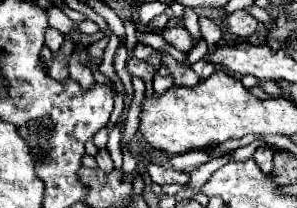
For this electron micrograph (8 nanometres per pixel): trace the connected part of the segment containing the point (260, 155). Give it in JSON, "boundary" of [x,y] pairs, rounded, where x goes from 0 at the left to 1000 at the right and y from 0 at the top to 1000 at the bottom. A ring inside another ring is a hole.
{"boundary":[[[875,702],[862,731],[855,731],[855,779],[862,779],[862,798],[882,817],[882,827],[896,827],[896,837],[909,837],[916,827],[916,750],[923,750],[923,731],[909,721],[909,712],[896,712],[896,702]]]}

